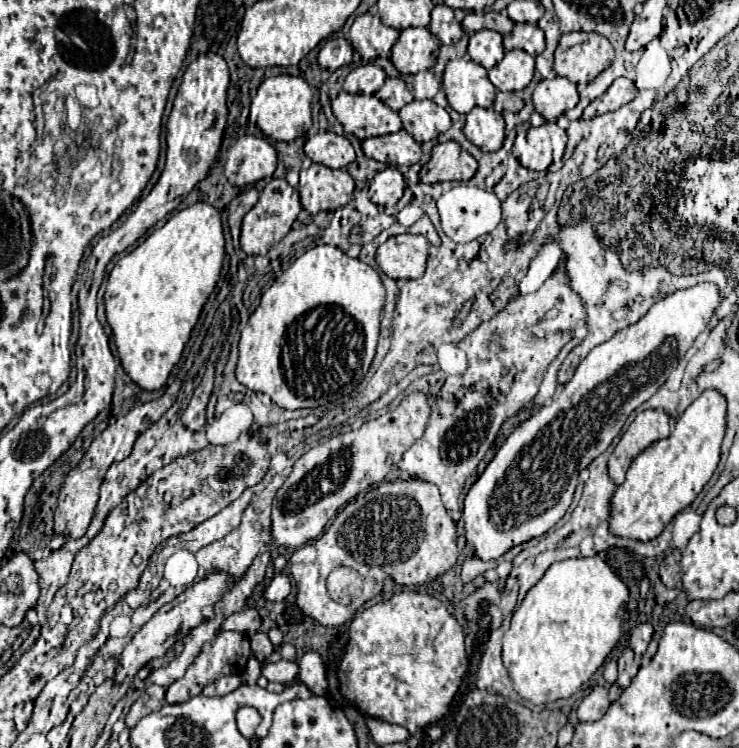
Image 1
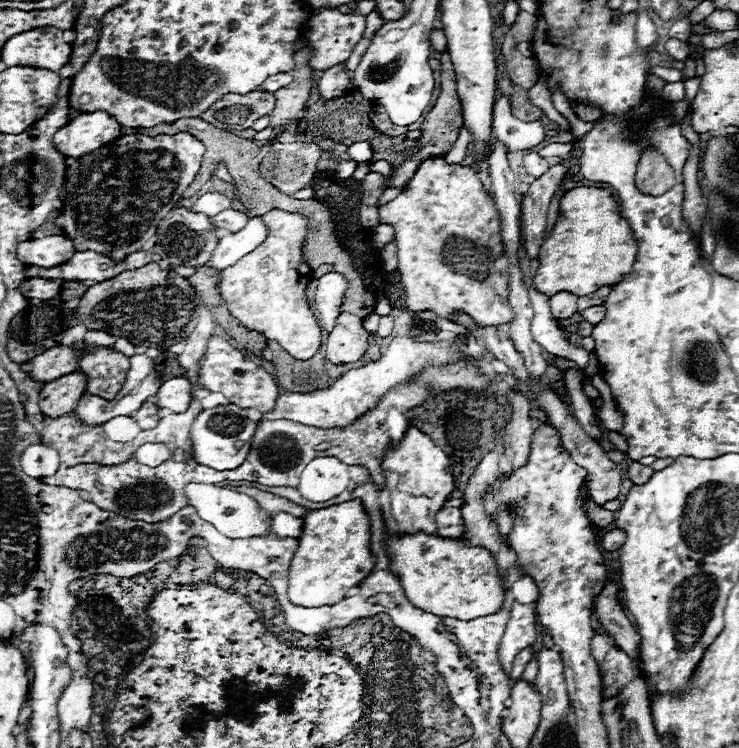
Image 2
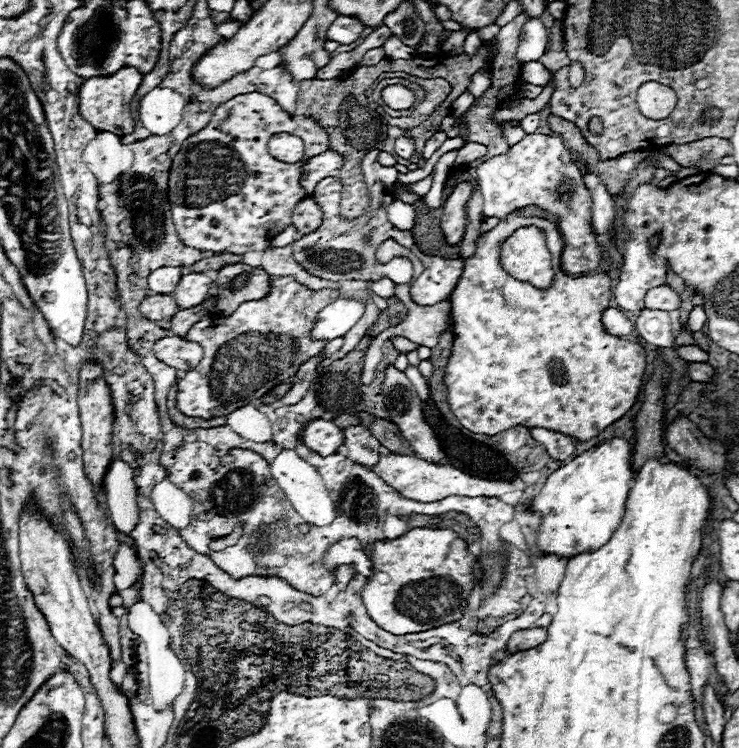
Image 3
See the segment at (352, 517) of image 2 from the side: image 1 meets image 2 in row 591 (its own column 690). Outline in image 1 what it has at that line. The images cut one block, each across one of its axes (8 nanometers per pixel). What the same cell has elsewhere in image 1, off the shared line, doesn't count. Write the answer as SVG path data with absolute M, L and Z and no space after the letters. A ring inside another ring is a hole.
M702 282L686 290L678 290L660 302L656 302L636 324L618 330L612 340L596 346L576 368L572 380L564 386L560 394L552 398L550 404L542 406L536 414L524 420L498 448L492 462L478 476L464 500L464 530L466 542L472 546L472 554L480 560L494 560L504 556L510 548L524 544L532 538L544 536L568 510L572 504L574 490L578 486L580 464L584 468L600 456L612 440L620 434L626 418L646 402L670 376L670 372L680 364L686 352L694 346L694 340L706 330L722 302L720 288L712 282Z

